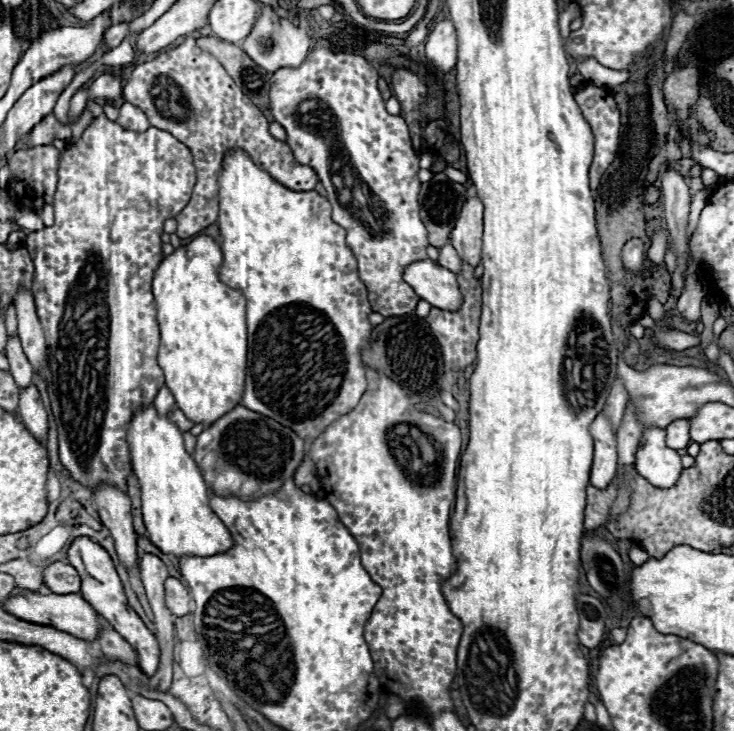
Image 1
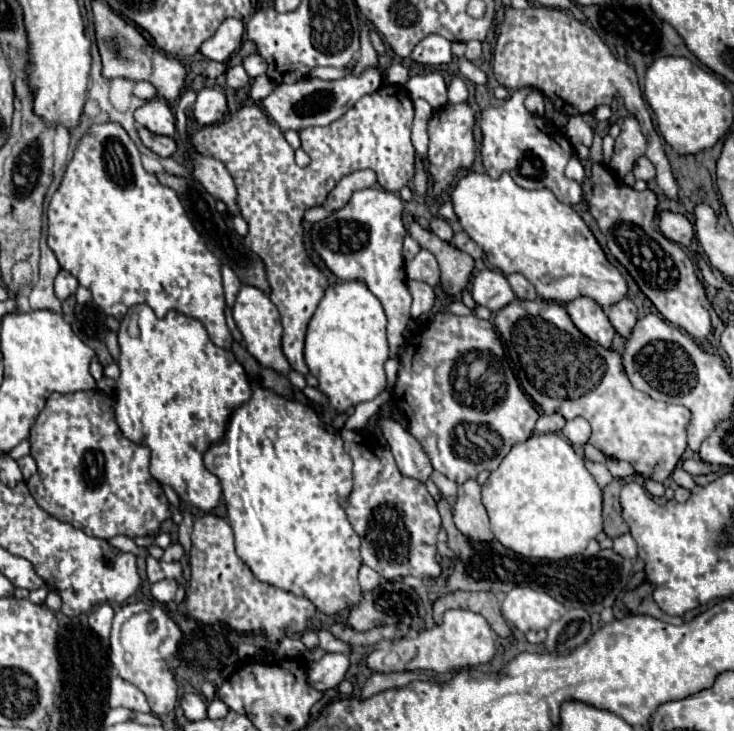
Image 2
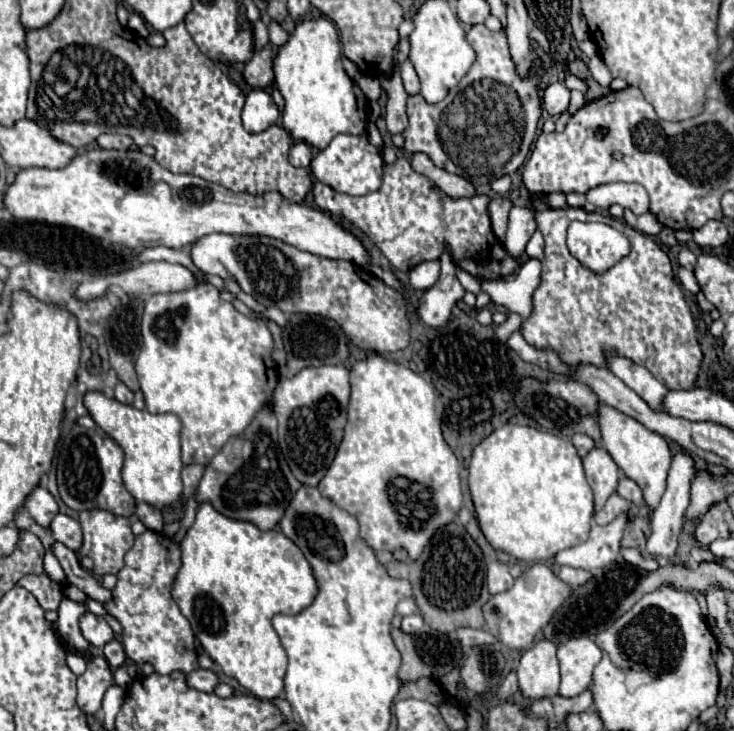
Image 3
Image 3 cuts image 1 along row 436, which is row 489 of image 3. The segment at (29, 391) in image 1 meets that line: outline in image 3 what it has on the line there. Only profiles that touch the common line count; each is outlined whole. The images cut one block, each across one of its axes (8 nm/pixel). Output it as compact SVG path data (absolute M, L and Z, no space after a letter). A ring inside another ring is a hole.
M38 486L38 488L28 496L28 500L26 500L26 510L32 514L32 518L34 518L40 526L50 528L52 518L58 514L58 504L56 504L56 500L52 498L52 494L50 494L46 488Z

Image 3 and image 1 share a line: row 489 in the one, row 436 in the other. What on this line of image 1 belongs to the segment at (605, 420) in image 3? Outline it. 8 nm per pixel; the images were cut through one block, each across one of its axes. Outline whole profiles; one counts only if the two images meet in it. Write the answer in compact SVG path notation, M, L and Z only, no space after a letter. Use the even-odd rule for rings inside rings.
M644 428L640 446L634 454L634 468L638 470L638 474L658 488L670 488L672 484L676 484L682 470L680 454L668 448L664 438L664 428Z

